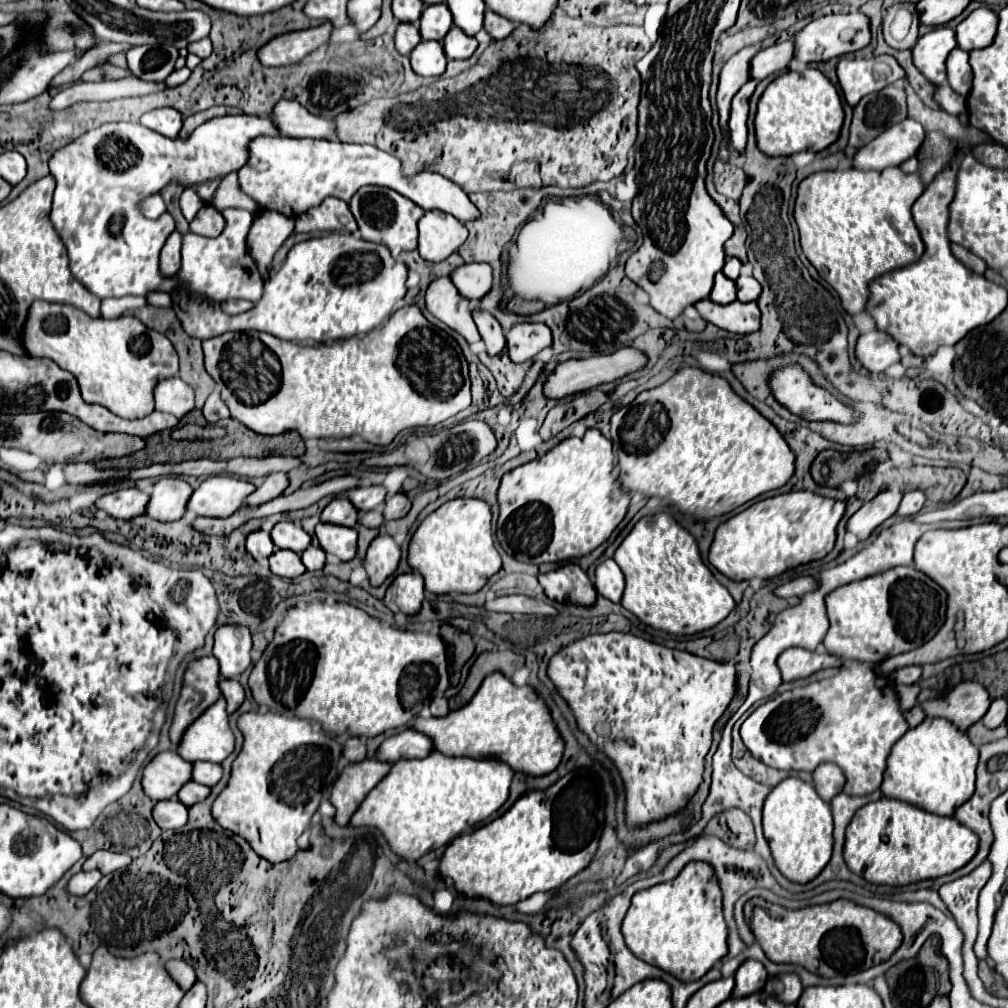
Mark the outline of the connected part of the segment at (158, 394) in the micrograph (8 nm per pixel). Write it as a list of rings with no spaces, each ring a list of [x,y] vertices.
[[[180,377],[164,379],[154,389],[156,411],[182,417],[194,409],[194,391]]]

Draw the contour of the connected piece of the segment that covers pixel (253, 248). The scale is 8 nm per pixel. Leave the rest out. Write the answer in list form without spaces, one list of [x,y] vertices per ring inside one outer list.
[[[278,211],[256,213],[247,237],[247,247],[264,279],[268,279],[274,253],[282,247],[282,243],[290,237],[292,231],[294,231],[292,217],[280,215]]]

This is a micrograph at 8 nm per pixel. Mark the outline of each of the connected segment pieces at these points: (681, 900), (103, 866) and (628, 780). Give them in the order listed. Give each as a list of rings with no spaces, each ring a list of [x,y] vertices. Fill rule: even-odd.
[[[692,861],[676,879],[638,891],[624,917],[622,933],[636,957],[672,973],[680,981],[696,981],[708,973],[728,953],[722,891],[712,865]]]
[[[96,851],[94,855],[90,855],[84,863],[84,871],[92,871],[92,869],[98,869],[102,871],[104,875],[106,873],[112,873],[112,871],[118,871],[118,869],[124,869],[128,867],[128,863],[132,863],[132,859],[124,853],[112,853],[112,851]]]
[[[628,633],[584,637],[558,651],[548,665],[548,677],[558,687],[576,715],[578,727],[620,769],[626,785],[628,827],[664,819],[686,807],[702,783],[704,757],[712,743],[712,727],[726,711],[734,689],[736,671],[730,663],[716,663],[686,651],[668,649]]]

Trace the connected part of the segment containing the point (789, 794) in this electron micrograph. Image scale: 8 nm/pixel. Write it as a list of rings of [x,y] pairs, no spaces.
[[[788,777],[778,783],[764,801],[764,835],[770,843],[770,851],[776,867],[786,879],[794,883],[812,881],[832,857],[832,811],[812,783],[798,777]]]

